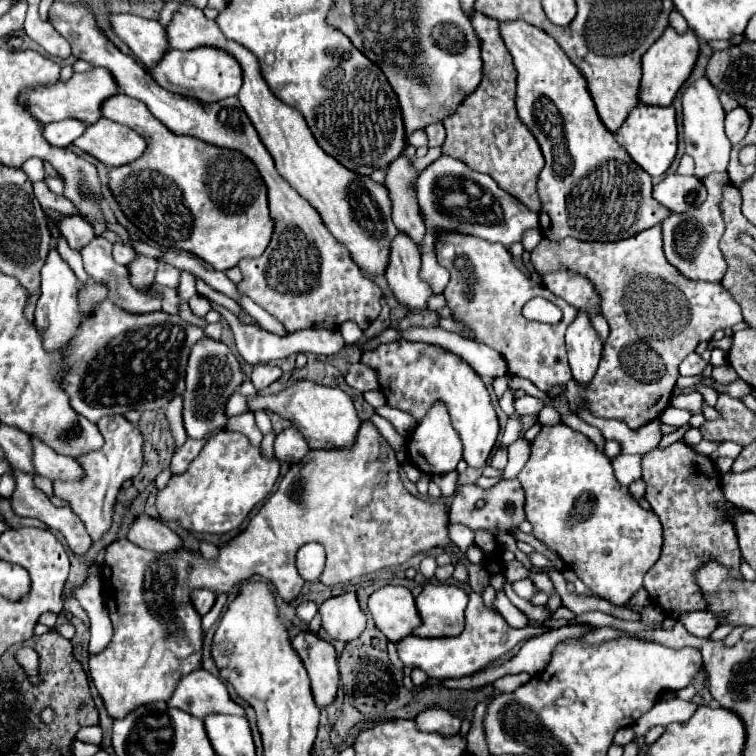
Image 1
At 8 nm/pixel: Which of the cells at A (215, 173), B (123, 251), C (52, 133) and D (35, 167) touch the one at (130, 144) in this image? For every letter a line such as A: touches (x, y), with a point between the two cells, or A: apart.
A: touches (135, 132)
B: apart
C: touches (81, 134)
D: apart

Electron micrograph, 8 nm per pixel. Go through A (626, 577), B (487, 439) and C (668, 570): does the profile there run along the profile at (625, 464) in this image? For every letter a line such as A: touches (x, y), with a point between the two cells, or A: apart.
A: touches (615, 477)
B: apart
C: touches (640, 466)

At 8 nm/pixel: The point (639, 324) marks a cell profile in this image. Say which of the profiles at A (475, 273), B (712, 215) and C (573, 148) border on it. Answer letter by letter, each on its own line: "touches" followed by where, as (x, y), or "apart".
A: touches (558, 385)
B: touches (675, 267)
C: touches (598, 241)

